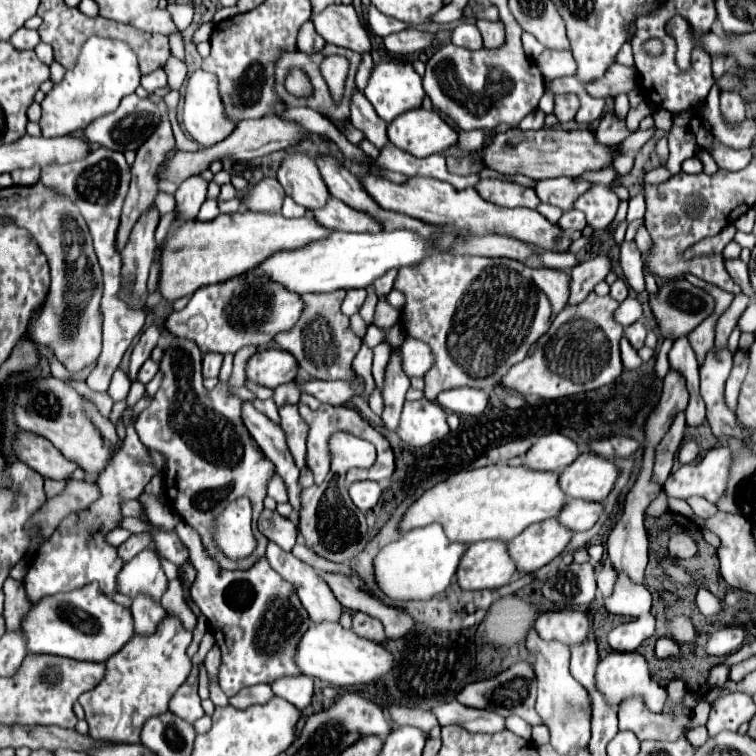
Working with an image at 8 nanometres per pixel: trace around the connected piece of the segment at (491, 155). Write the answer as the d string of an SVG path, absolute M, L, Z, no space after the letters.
M510 129L506 133L498 133L496 139L476 151L476 155L486 163L488 169L514 175L522 173L532 179L550 179L550 177L580 177L586 171L598 171L608 165L618 155L618 147L602 147L594 139L594 133L588 129L538 129L538 131L522 131Z

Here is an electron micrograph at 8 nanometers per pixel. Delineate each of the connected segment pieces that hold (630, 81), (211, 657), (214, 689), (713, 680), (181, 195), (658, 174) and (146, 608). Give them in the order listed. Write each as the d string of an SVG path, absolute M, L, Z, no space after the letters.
M614 63L606 73L604 77L596 79L594 83L588 83L586 85L586 91L592 95L592 97L616 97L620 93L628 93L632 89L640 87L640 75L638 75L638 69L636 67L626 67L626 65L620 65L620 63Z
M214 643L214 647L208 651L206 659L204 659L206 671L210 671L210 675L218 677L218 667L220 667L220 647Z
M208 681L208 689L210 689L210 699L212 699L214 705L220 705L220 707L228 705L228 697L226 697L224 691L220 689L218 681Z
M718 665L718 667L714 667L714 669L710 671L710 675L708 675L708 685L710 685L710 687L724 685L726 679L728 679L728 667Z
M194 175L178 185L176 211L184 215L186 221L198 215L198 209L206 199L206 189L208 189L208 181L204 181L200 175Z
M662 165L662 167L658 167L658 169L652 169L650 173L646 173L644 175L644 183L648 185L658 185L658 183L664 183L666 179L670 179L670 173L668 173L668 169Z
M140 595L138 599L132 601L132 617L134 617L134 631L140 635L152 635L160 623L160 619L164 619L166 611L160 603L154 603L154 599L150 599L148 595Z

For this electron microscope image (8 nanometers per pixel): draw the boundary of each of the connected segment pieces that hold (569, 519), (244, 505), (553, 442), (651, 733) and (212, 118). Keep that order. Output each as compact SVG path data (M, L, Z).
M568 499L566 507L562 507L558 521L570 531L586 531L590 529L598 517L602 515L602 503L584 501L584 499Z
M246 497L234 499L222 511L222 515L218 515L216 527L214 527L214 539L216 539L216 545L230 559L240 559L254 551L256 539L252 535L250 521L252 521L252 509Z
M550 433L540 437L526 453L526 467L534 471L562 471L580 455L578 445L560 435Z
M628 699L618 709L618 721L620 729L632 731L640 741L644 739L676 741L682 737L682 731L686 731L686 723L690 723L690 717L656 715L642 705L642 699Z
M198 69L188 79L186 101L184 101L184 127L186 127L188 135L204 147L220 143L222 139L226 139L230 135L230 131L234 131L236 123L230 123L230 119L226 119L226 115L222 111L222 99L218 95L218 77L214 73Z

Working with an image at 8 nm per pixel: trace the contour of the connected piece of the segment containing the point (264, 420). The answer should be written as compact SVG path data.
M246 401L242 407L242 419L244 419L246 429L250 431L250 435L262 449L262 453L276 465L276 473L286 481L288 493L290 493L290 505L294 507L292 521L298 521L298 511L300 511L298 495L302 491L298 485L300 469L296 467L296 463L288 451L282 427L278 423L274 423L272 419L268 419L266 415L262 415L260 411L256 411L250 401Z

